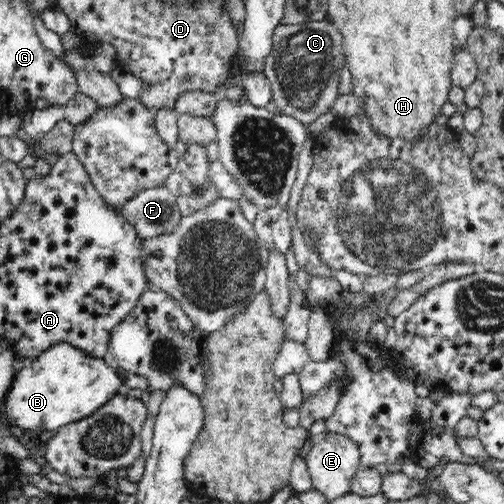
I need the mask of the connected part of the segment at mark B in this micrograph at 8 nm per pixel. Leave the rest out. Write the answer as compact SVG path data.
M68 342L52 344L36 356L30 367L17 372L6 406L9 422L20 429L46 428L58 431L67 424L92 416L111 398L127 391L126 378L108 366L104 357L89 354Z

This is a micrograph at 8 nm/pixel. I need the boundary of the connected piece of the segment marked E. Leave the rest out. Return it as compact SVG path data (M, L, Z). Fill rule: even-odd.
M326 432L314 440L305 460L317 492L322 493L328 501L334 501L352 493L354 476L360 469L360 458L358 447L352 440L338 433Z

